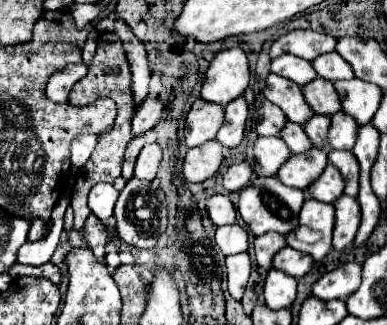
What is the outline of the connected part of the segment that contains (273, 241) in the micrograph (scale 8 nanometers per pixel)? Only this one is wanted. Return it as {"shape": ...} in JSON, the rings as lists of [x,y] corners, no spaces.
{"shape":[[[269,232],[269,234],[263,234],[263,236],[257,236],[255,238],[255,256],[257,256],[257,264],[265,270],[271,270],[273,268],[273,256],[287,246],[287,240],[285,236],[281,234],[275,234],[275,232]]]}

